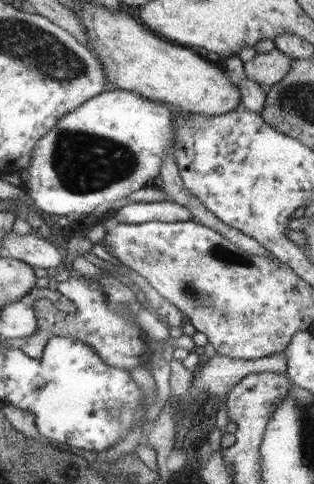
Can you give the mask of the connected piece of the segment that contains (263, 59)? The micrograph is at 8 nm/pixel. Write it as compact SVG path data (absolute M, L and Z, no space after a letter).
M275 48L267 53L257 53L252 60L245 62L244 68L250 80L267 89L284 78L292 61L292 58Z

